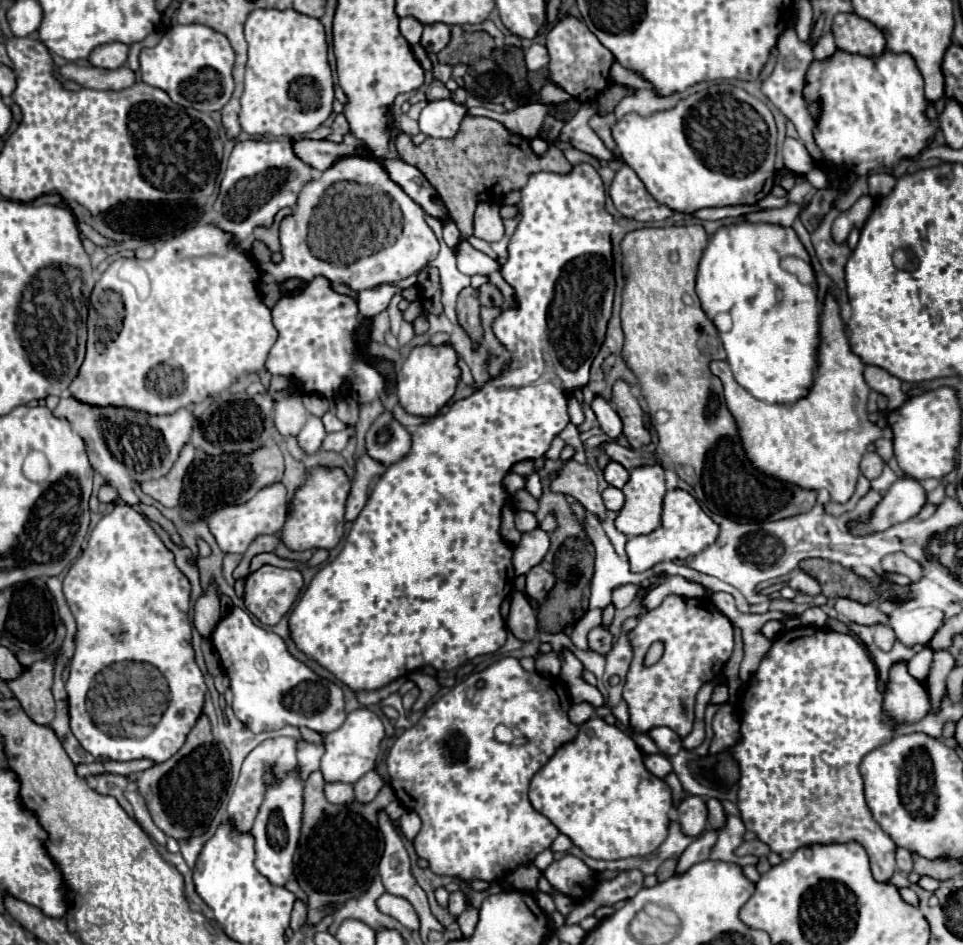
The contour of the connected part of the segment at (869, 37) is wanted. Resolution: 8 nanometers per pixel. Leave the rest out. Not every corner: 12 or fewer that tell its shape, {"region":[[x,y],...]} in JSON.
{"region":[[855,13],[833,19],[839,49],[881,55],[883,33]]}

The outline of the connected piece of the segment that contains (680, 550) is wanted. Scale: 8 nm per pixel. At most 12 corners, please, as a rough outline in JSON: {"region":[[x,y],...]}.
{"region":[[683,489],[667,491],[661,525],[627,541],[631,571],[693,557],[719,525]]}

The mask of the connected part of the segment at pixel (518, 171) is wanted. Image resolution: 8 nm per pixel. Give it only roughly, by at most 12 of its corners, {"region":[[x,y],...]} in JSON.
{"region":[[487,117],[451,139],[395,147],[445,201],[465,241],[479,199],[523,189],[537,171],[571,171],[549,135],[545,155]]}

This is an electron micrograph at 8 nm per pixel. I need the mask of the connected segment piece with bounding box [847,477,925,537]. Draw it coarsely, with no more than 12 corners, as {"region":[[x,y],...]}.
{"region":[[903,477],[867,519],[849,521],[857,537],[909,521],[925,505],[923,487]]}

